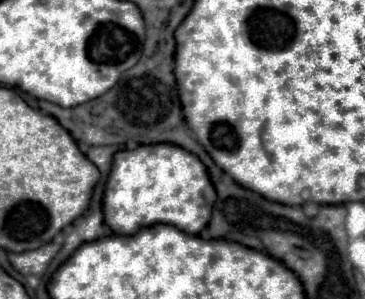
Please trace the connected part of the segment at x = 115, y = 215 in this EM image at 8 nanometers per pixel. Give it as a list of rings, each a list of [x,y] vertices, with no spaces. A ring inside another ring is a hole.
[[[148,144],[136,150],[120,150],[114,154],[114,164],[104,190],[104,216],[106,224],[120,234],[134,234],[138,228],[152,224],[172,224],[186,234],[198,234],[210,220],[212,206],[216,202],[216,188],[208,176],[206,166],[192,152],[174,144]]]

